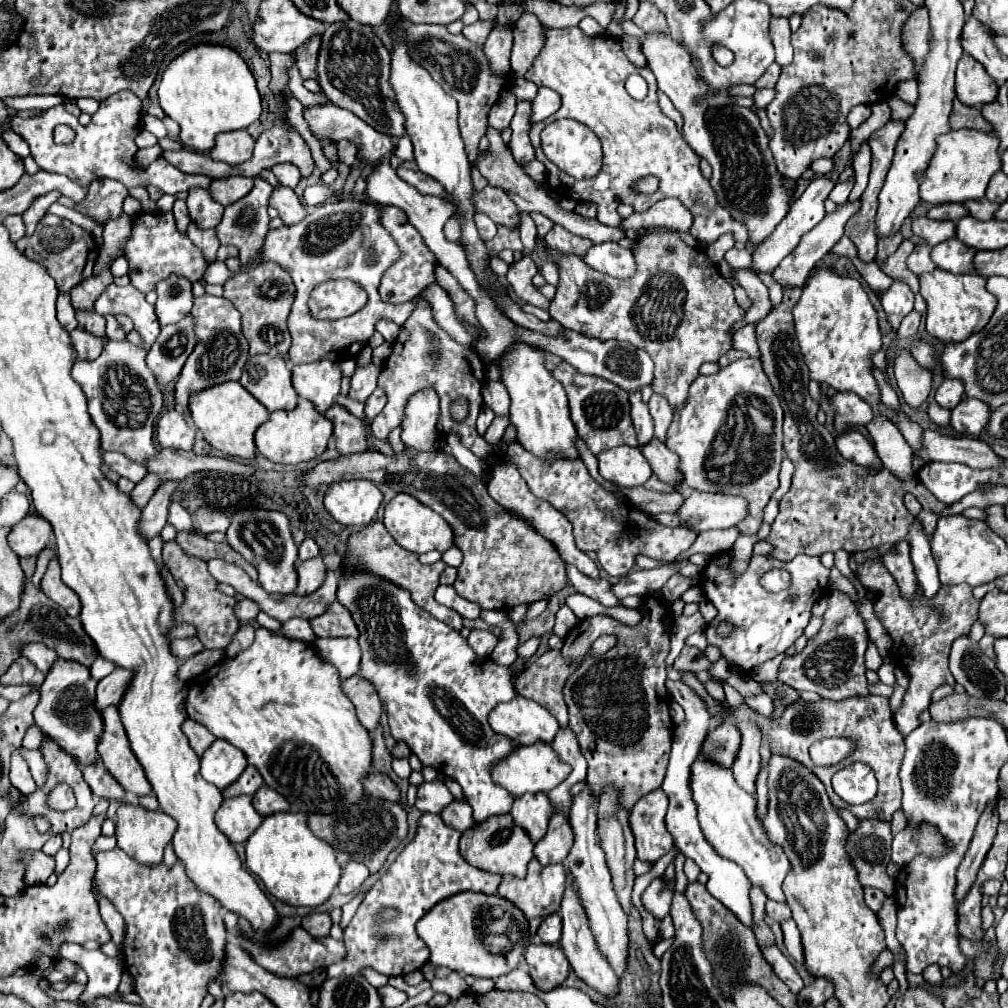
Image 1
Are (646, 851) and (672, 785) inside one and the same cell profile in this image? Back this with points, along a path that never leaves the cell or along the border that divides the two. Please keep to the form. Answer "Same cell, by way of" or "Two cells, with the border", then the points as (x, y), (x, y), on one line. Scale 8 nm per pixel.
Two cells, with the border (661, 788), (669, 799), (665, 824), (672, 836), (674, 846)

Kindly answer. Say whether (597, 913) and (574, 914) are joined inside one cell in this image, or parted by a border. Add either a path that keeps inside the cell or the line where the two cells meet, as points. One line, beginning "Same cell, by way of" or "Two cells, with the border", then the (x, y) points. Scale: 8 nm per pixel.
Two cells, with the border (576, 887), (598, 949), (606, 958), (614, 973), (617, 974), (619, 980)

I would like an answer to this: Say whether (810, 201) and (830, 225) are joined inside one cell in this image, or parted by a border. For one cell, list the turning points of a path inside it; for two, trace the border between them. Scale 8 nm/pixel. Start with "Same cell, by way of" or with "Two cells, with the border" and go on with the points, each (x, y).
Two cells, with the border (772, 274), (774, 269), (784, 260), (784, 257), (794, 252), (800, 239), (814, 229), (827, 215)

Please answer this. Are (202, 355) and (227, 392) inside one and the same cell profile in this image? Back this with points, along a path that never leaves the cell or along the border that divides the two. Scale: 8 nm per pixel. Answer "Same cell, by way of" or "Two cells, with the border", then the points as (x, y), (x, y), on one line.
Two cells, with the border (193, 426), (188, 409), (190, 395), (195, 392), (201, 392), (202, 389), (210, 388), (212, 385), (239, 380)

